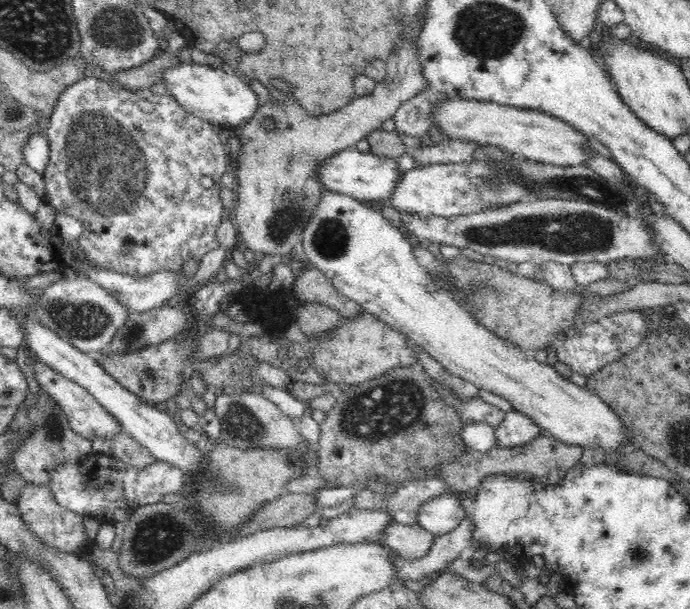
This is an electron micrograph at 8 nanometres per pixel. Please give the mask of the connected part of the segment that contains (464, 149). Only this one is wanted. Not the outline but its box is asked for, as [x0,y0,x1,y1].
[412,139,482,166]

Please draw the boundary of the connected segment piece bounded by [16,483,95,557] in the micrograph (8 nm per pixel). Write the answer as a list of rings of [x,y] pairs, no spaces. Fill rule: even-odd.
[[[27,483],[20,492],[20,496],[18,496],[16,507],[18,507],[20,515],[22,515],[25,526],[46,547],[57,549],[60,553],[72,553],[82,557],[82,554],[87,552],[90,544],[95,543],[88,538],[84,522],[82,521],[84,520],[83,516],[76,514],[72,510],[60,507],[49,486],[38,487]]]

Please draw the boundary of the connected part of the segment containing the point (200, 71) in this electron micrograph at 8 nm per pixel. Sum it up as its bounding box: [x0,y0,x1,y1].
[162,63,260,129]

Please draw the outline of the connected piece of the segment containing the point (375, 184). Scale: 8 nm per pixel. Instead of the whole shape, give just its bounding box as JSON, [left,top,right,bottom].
[317,148,403,201]

